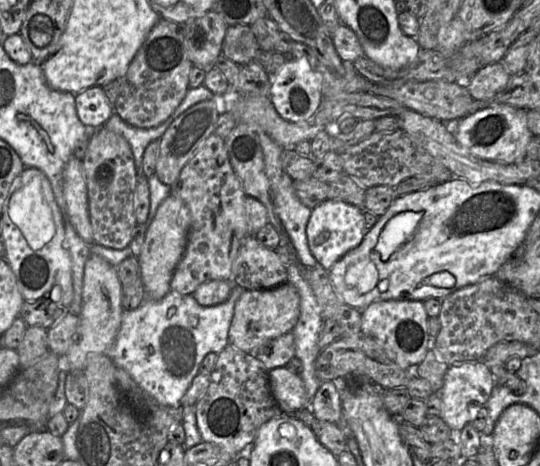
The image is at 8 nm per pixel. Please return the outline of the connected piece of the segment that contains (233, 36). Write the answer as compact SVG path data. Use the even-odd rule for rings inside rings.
M231 25L227 27L222 44L222 54L238 64L247 65L256 61L260 49L256 37L248 25Z

